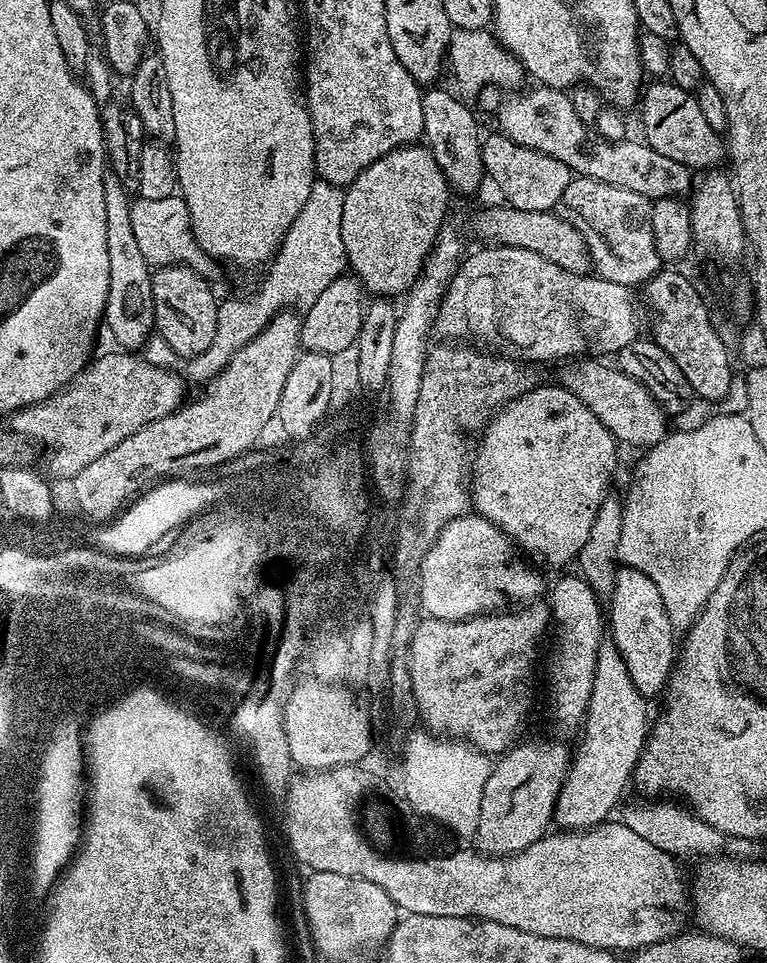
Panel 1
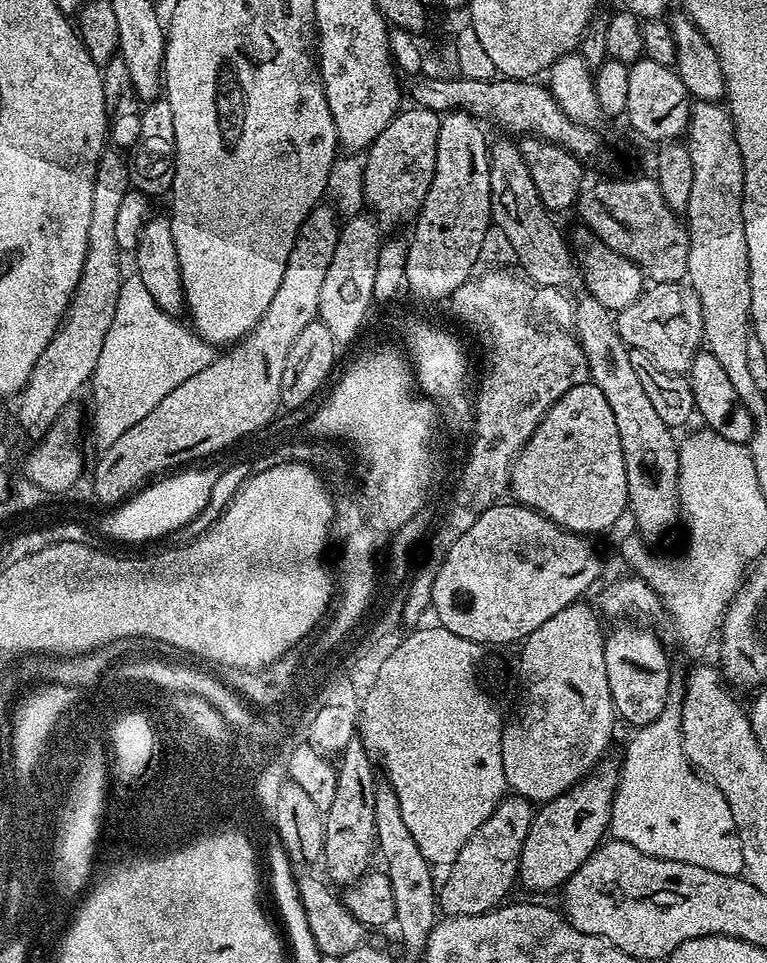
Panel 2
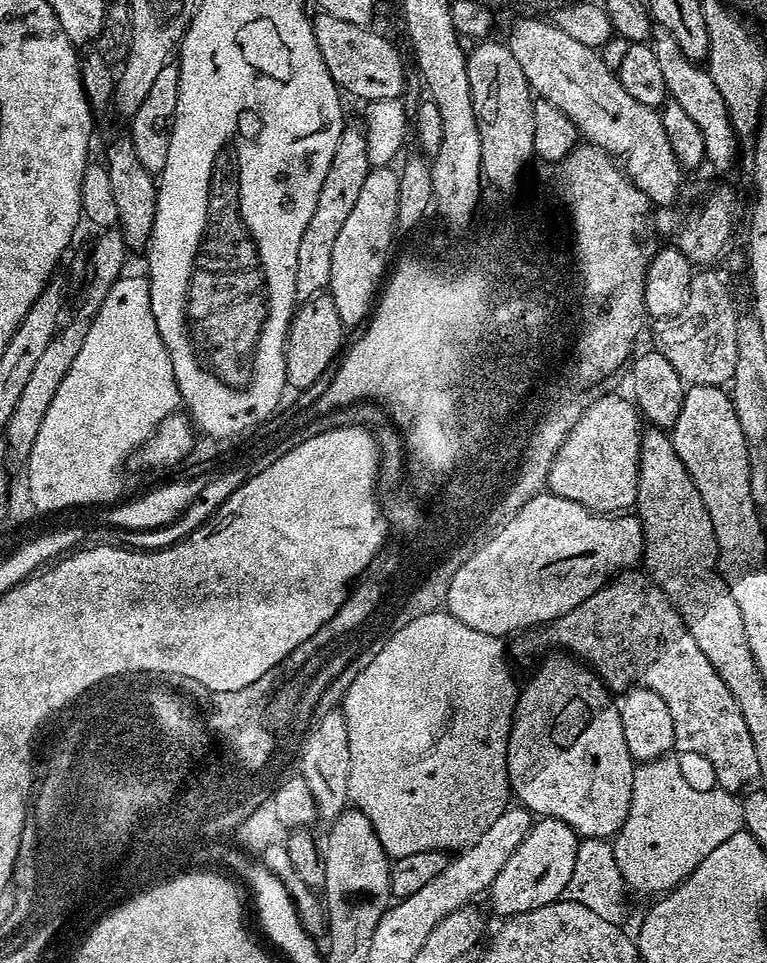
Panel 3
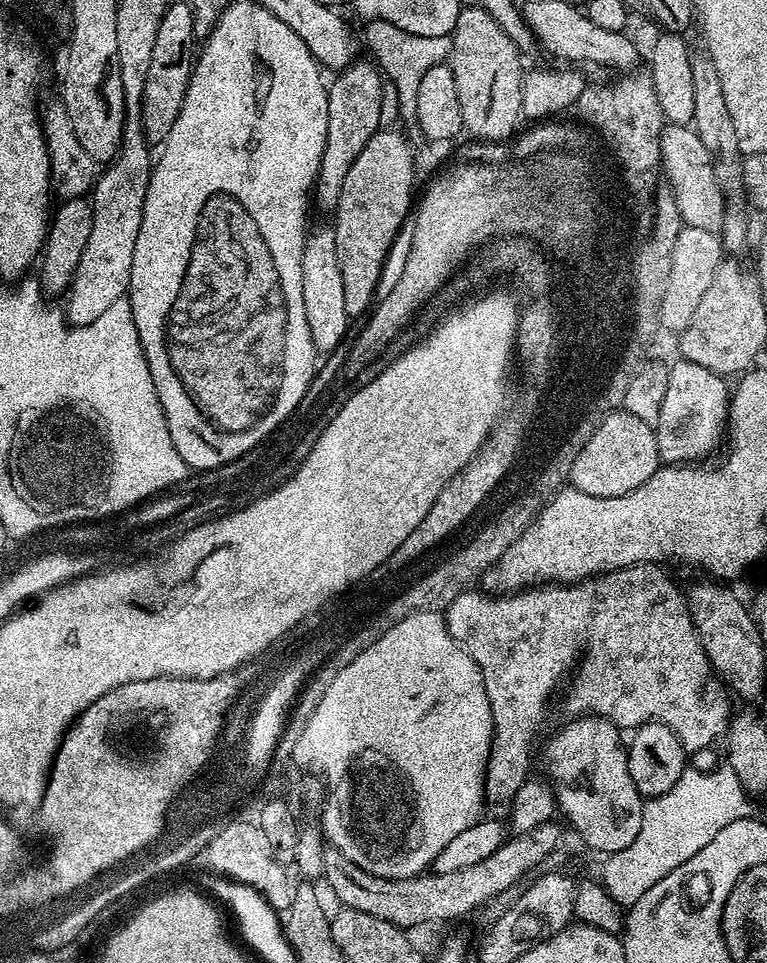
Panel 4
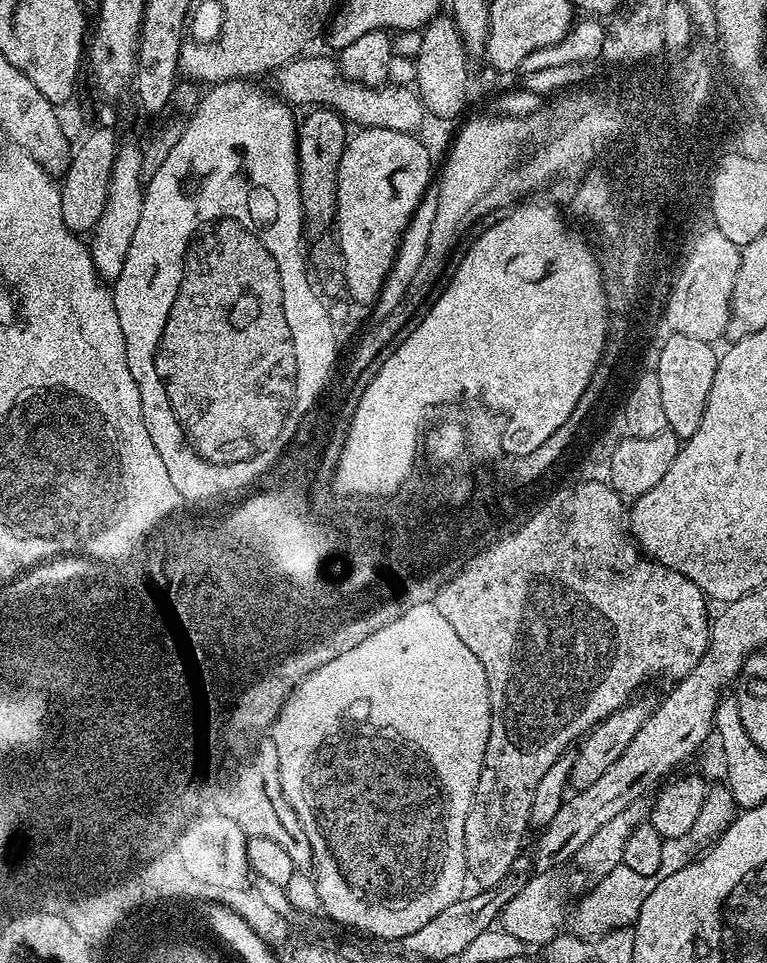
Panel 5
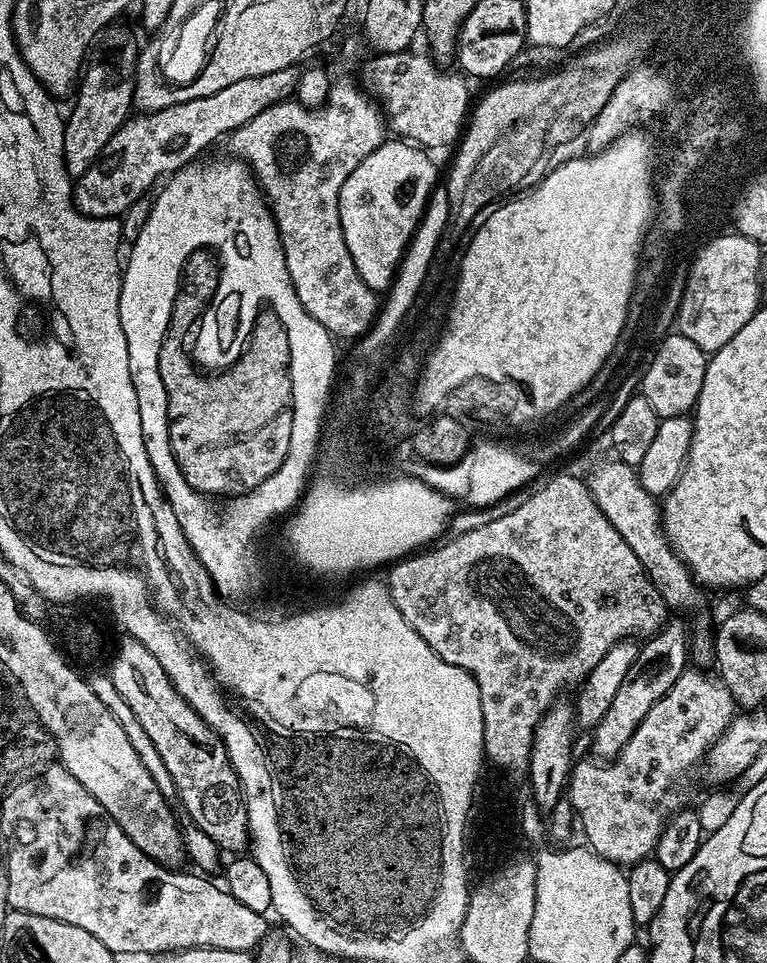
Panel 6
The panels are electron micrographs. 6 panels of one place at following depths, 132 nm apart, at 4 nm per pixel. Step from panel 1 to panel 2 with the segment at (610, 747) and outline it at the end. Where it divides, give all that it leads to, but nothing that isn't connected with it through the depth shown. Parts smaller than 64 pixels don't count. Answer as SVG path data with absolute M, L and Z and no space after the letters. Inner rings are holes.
M601 762L577 782L570 790L566 790L558 798L543 801L535 809L530 830L526 834L526 842L522 842L520 855L519 883L533 888L536 892L548 892L551 888L562 886L590 858L595 848L599 848L605 839L612 823L612 799L616 793L616 785L620 782L620 773L615 763Z

